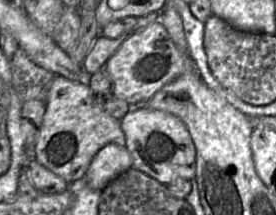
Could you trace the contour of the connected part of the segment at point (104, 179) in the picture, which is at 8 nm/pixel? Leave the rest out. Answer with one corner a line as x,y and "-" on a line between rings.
108,144
92,159
85,181
95,190
103,190
113,179
133,167
131,155
125,146

